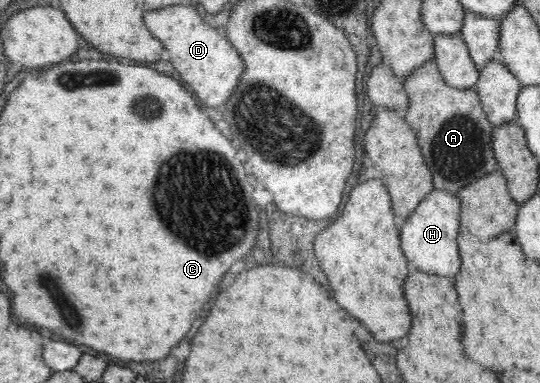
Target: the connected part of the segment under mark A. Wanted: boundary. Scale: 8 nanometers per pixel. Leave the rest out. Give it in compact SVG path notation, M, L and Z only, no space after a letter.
M433 60L414 69L403 81L409 98L409 108L403 114L417 136L435 189L457 195L465 185L499 171L492 149L495 127L487 119L474 88L451 88Z

